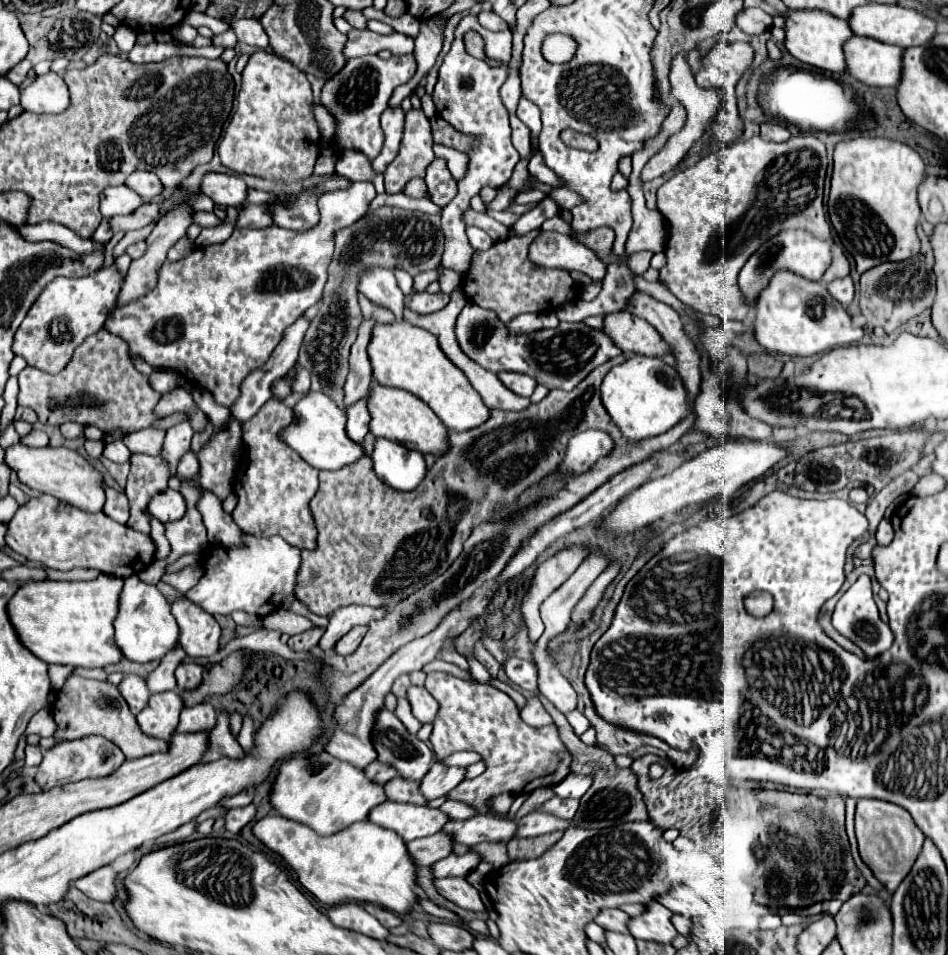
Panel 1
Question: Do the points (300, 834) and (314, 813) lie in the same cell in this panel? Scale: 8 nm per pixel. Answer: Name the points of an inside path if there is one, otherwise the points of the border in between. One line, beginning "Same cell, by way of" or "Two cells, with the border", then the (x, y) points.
Two cells, with the border (276, 813), (289, 820), (295, 820), (295, 822), (310, 826), (311, 830), (314, 830), (321, 836), (338, 834), (346, 830), (351, 824), (368, 819)

